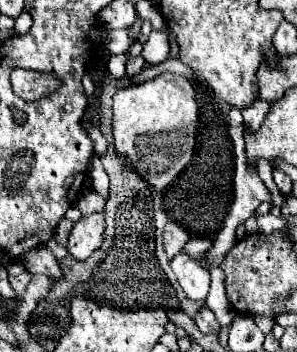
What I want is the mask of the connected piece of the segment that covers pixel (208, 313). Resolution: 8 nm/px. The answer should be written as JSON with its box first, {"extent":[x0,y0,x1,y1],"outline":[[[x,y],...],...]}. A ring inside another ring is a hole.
{"extent":[195,305,221,335],"outline":[[[205,305],[197,311],[197,315],[195,315],[195,323],[197,323],[199,331],[205,333],[205,335],[209,335],[209,333],[215,333],[215,335],[217,335],[217,333],[221,331],[221,325],[219,325],[215,313],[213,313],[209,307],[205,307]]]}

